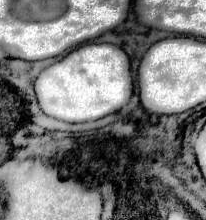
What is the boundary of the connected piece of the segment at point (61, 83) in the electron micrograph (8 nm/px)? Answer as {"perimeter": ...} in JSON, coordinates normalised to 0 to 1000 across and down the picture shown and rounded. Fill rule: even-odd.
{"perimeter":[[[422,195],[296,277],[209,314],[160,377],[180,468],[218,523],[325,550],[325,559],[413,559],[461,550],[510,523],[578,505],[646,432],[646,368],[626,314],[626,259],[568,205],[529,195]]]}

